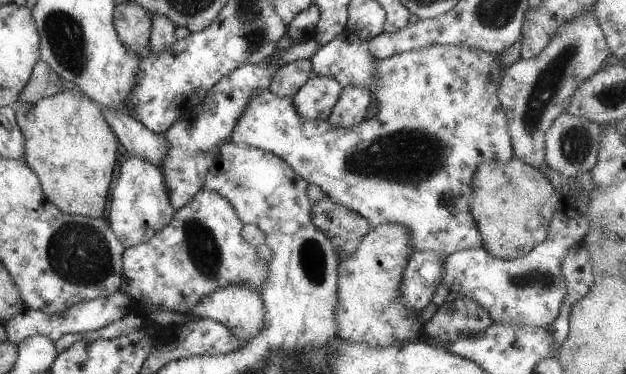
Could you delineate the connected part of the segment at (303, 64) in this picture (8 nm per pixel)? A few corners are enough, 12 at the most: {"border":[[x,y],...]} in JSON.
{"border":[[302,59],[280,66],[269,91],[294,97],[314,77]]}

